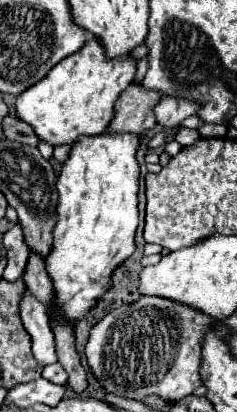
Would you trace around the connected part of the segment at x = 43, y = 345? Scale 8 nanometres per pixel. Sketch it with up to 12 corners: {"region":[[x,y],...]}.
{"region":[[28,291],[22,323],[40,367],[56,363],[56,343],[46,309]]}

